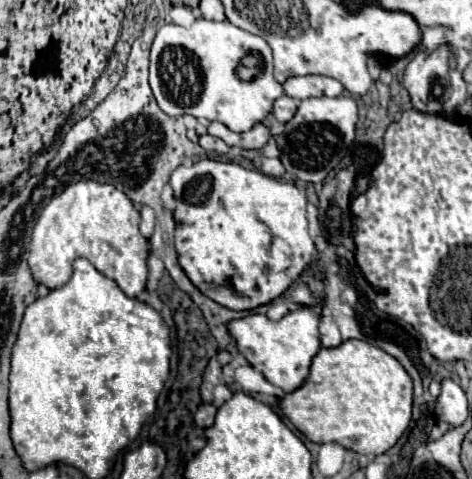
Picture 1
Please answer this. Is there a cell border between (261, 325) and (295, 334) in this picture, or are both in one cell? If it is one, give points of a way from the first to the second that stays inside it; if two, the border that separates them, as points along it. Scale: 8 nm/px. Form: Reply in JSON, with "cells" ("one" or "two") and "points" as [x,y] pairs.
{"cells":"one","points":[[279,332]]}

